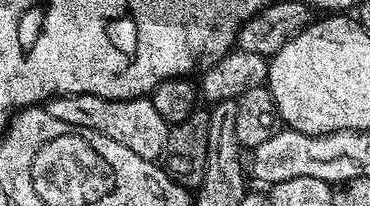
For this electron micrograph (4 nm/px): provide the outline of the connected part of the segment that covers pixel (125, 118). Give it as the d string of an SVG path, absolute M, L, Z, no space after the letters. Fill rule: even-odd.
M72 94L71 96L55 96L45 105L46 112L52 118L60 118L60 122L68 122L71 129L96 130L112 142L120 142L120 146L128 146L132 154L140 154L140 158L157 161L164 150L164 142L168 142L170 125L160 118L156 106L148 98L141 100L105 100L92 94Z

